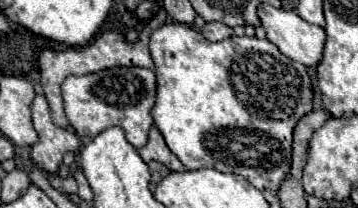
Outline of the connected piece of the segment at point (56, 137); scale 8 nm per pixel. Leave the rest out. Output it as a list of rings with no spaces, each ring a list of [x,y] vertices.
[[[37,95],[33,105],[33,125],[35,131],[39,133],[39,143],[31,147],[31,159],[37,163],[41,171],[47,175],[55,175],[61,167],[63,155],[67,151],[77,151],[79,149],[79,137],[69,131],[53,125],[51,113],[49,113],[49,103],[43,95]]]

